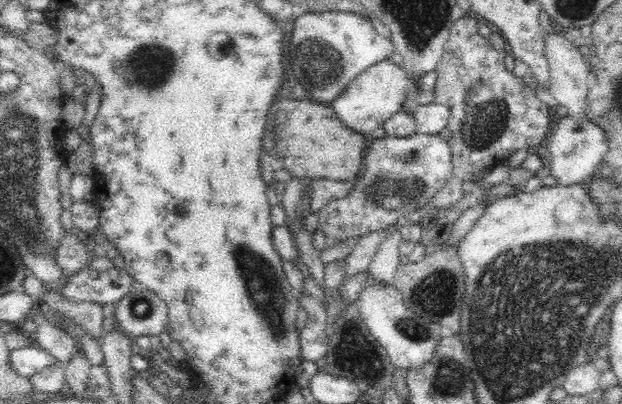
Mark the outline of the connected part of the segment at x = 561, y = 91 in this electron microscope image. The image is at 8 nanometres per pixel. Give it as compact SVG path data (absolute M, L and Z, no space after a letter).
M557 28L554 35L545 37L544 46L546 46L546 58L549 63L549 85L548 91L558 105L565 107L567 115L571 118L586 118L586 109L588 109L588 83L587 76L592 73L586 57L582 56L579 49L576 48L568 39L565 39L563 30Z

